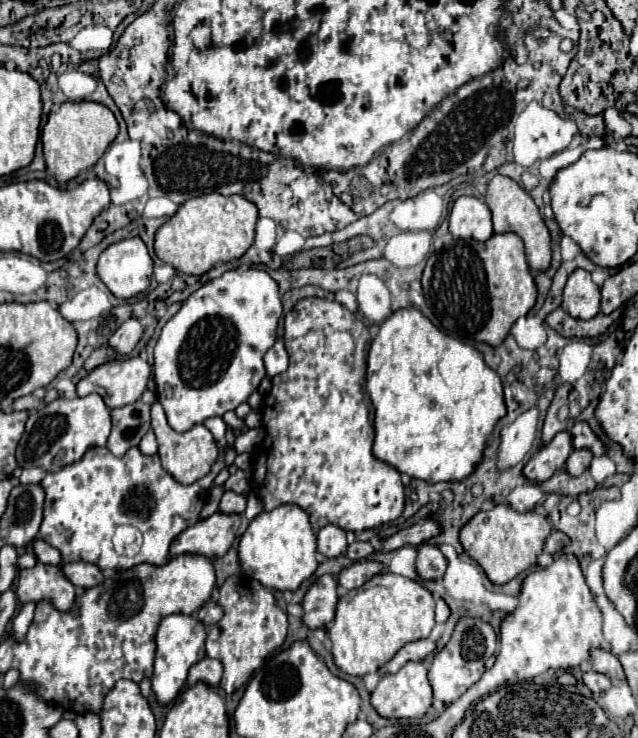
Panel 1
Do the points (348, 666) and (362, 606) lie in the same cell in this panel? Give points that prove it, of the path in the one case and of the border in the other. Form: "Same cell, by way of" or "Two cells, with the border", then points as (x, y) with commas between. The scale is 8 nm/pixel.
Same cell, by way of (356, 663), (362, 623)

